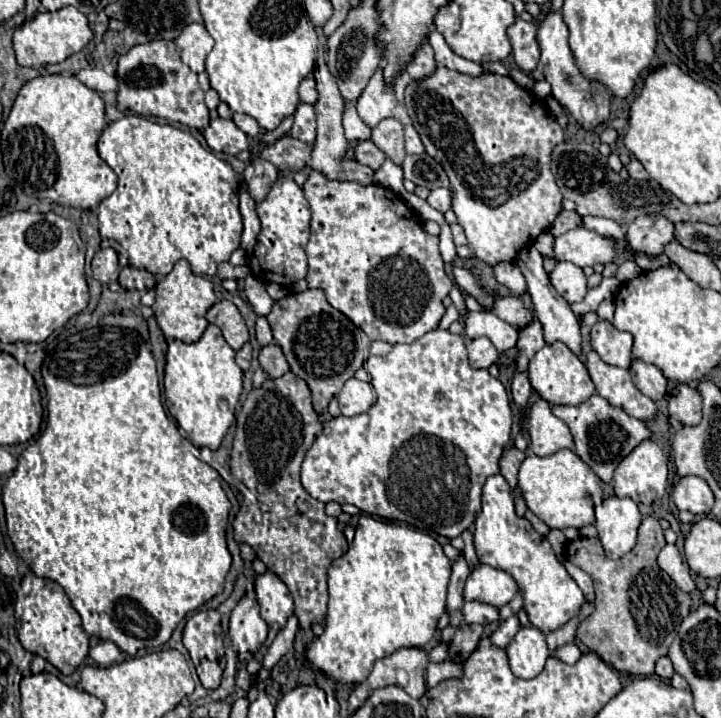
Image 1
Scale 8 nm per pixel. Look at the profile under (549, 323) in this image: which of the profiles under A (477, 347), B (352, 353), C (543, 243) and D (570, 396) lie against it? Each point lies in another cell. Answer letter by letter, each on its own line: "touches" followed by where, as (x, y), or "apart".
A: apart
B: apart
C: touches (537, 251)
D: touches (565, 346)

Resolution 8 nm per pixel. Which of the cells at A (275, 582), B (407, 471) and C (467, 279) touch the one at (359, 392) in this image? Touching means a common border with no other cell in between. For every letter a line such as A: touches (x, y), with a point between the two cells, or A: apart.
A: apart
B: touches (368, 408)
C: apart

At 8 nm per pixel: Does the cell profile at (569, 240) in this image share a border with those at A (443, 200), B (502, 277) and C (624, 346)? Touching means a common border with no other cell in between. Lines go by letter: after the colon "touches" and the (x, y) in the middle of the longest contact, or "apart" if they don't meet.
A: apart
B: apart
C: apart

